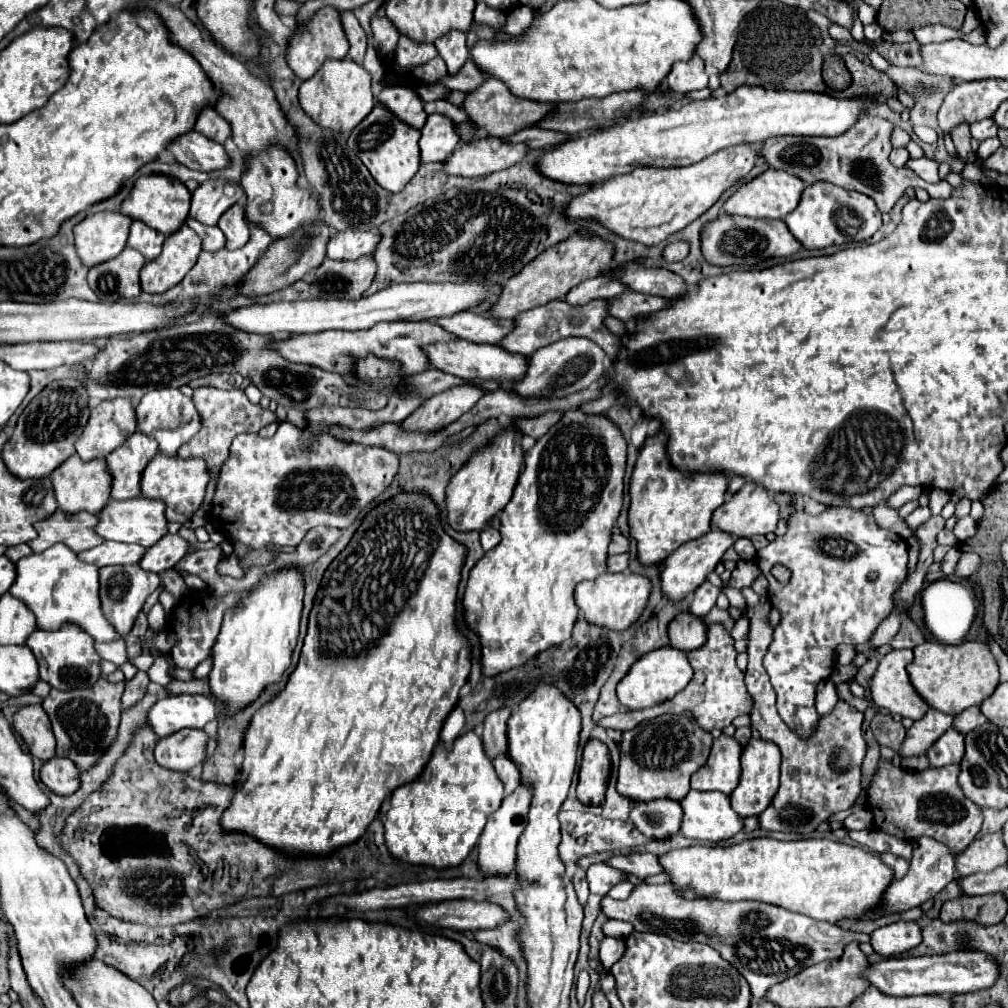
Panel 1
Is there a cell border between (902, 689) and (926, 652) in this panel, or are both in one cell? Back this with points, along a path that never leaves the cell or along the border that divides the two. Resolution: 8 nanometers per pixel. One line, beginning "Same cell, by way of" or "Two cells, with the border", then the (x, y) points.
Two cells, with the border (913, 650), (914, 659), (907, 667), (907, 673), (914, 690), (925, 700), (925, 703), (929, 704), (930, 708)

